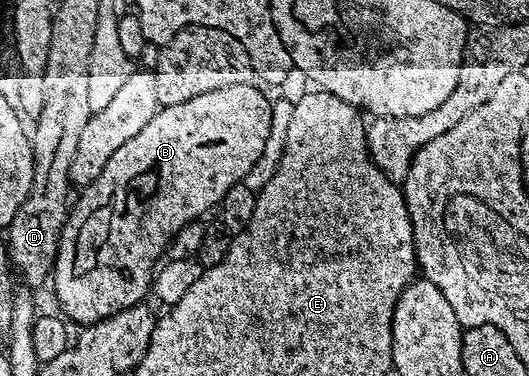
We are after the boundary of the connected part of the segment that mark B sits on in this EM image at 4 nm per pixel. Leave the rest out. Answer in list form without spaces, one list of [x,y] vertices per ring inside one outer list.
[[[247,82],[246,84],[230,84],[226,88],[218,88],[214,92],[202,92],[182,104],[173,106],[160,106],[156,115],[134,136],[131,140],[126,140],[110,160],[106,160],[106,168],[88,186],[79,191],[80,199],[71,203],[68,218],[64,222],[64,227],[58,240],[58,252],[56,253],[56,262],[52,265],[50,275],[50,286],[56,293],[56,302],[60,305],[59,313],[63,315],[69,323],[80,322],[81,327],[88,326],[98,320],[106,320],[106,316],[114,316],[114,312],[122,312],[131,306],[141,305],[145,301],[152,285],[154,271],[158,263],[165,257],[168,249],[168,242],[173,235],[186,224],[203,219],[207,210],[215,211],[219,207],[222,196],[230,192],[234,184],[244,181],[246,172],[254,168],[254,163],[258,161],[258,156],[262,156],[262,148],[266,145],[267,138],[270,137],[270,120],[272,116],[272,102],[262,91],[256,87],[256,84]]]

